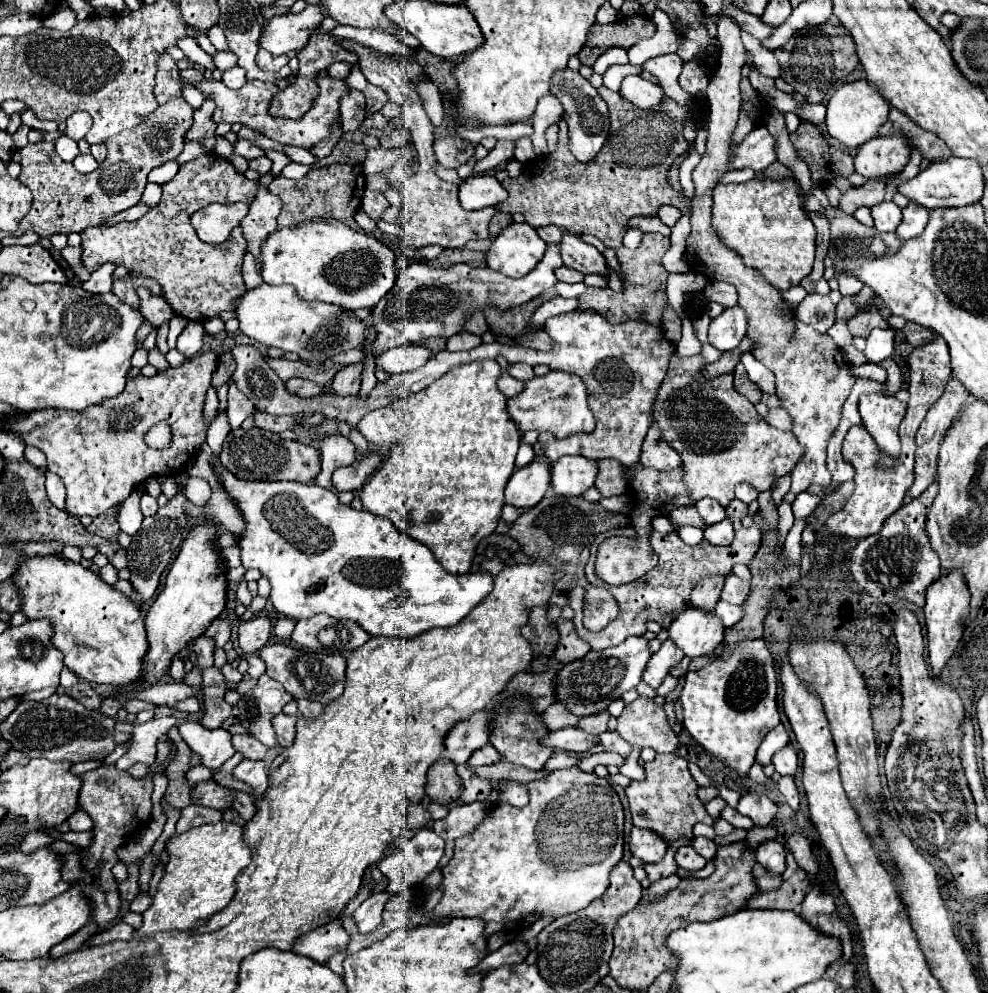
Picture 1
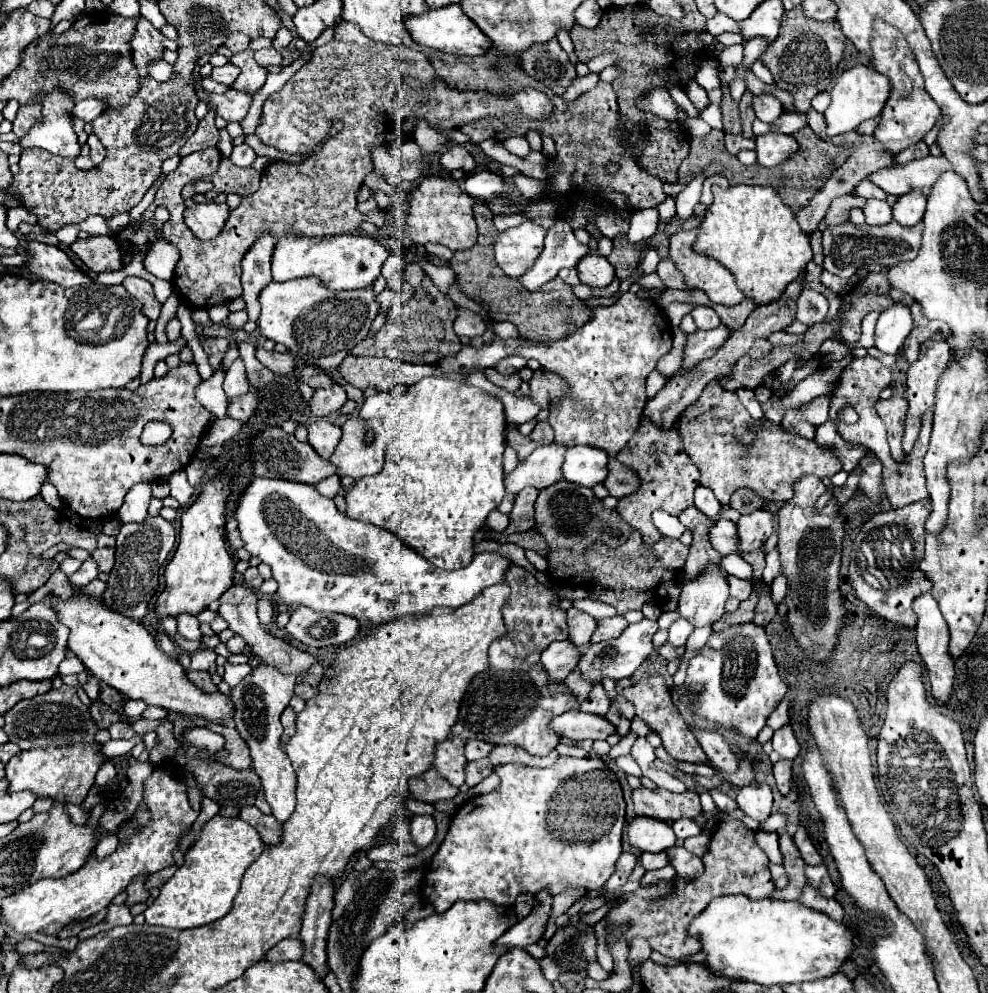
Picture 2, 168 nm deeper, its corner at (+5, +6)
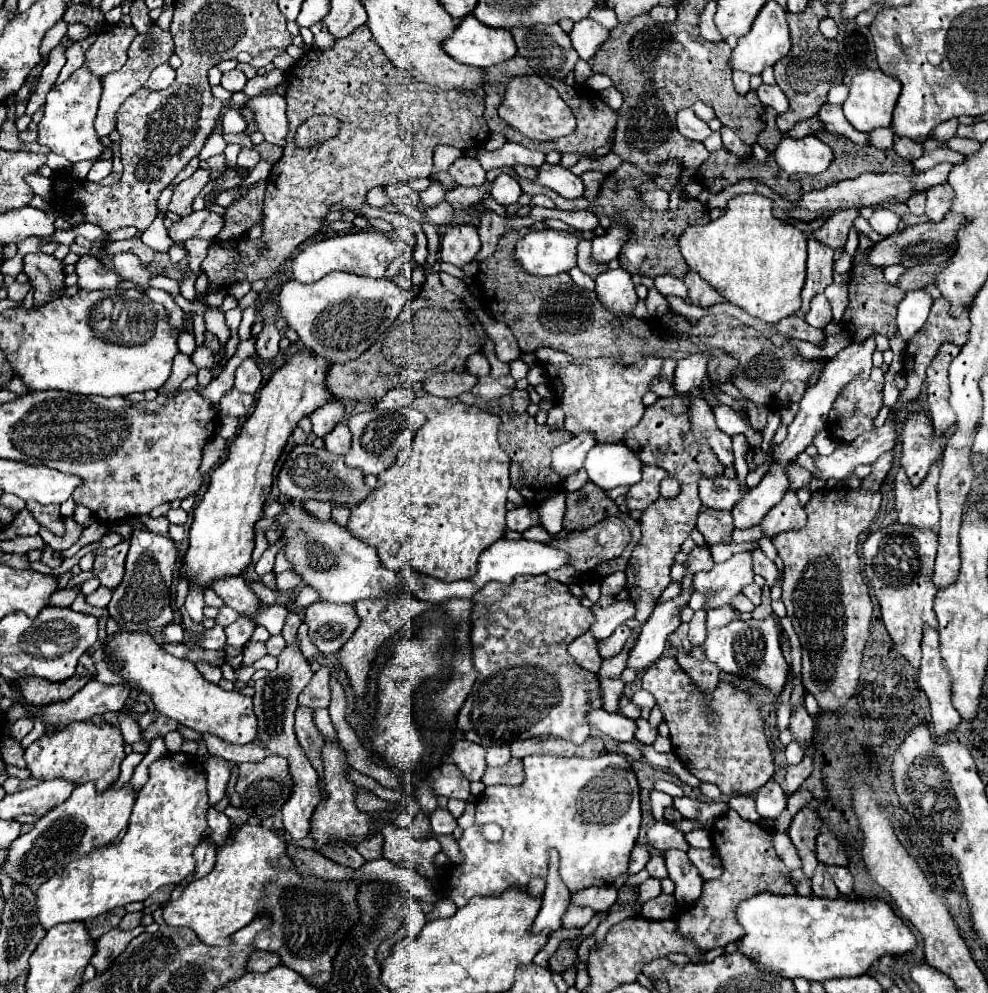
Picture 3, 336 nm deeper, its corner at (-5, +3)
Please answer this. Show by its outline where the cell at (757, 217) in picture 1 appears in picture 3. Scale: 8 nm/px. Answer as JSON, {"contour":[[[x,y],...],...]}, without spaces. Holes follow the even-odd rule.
{"contour":[[[760,194],[736,196],[728,202],[728,208],[720,220],[686,228],[678,238],[678,246],[688,268],[698,272],[712,288],[716,288],[728,304],[742,308],[762,322],[776,324],[802,306],[800,292],[806,280],[806,236],[794,224],[776,218],[772,214],[772,206],[772,200]]]}

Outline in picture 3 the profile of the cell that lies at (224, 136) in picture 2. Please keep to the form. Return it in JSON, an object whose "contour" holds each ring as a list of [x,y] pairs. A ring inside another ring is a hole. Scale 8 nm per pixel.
{"contour":[[[258,94],[250,98],[246,104],[252,108],[254,120],[258,122],[258,130],[264,134],[266,142],[276,144],[280,148],[286,146],[288,134],[288,118],[286,118],[286,100],[280,94]]]}

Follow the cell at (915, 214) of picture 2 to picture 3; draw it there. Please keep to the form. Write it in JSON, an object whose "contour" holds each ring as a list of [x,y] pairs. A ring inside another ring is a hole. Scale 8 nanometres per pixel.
{"contour":[[[940,184],[936,188],[930,188],[926,196],[928,196],[926,216],[932,222],[940,222],[948,214],[948,208],[952,206],[952,188],[948,188],[948,184]]]}

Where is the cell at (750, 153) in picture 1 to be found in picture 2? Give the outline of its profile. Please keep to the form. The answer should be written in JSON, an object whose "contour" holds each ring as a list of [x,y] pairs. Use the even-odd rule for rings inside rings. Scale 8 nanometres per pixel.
{"contour":[[[766,133],[756,139],[756,155],[758,163],[764,167],[774,167],[790,157],[798,149],[798,143],[790,135]]]}

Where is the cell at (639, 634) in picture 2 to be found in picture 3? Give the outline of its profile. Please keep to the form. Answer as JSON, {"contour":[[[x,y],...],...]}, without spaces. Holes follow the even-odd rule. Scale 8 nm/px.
{"contour":[[[690,588],[688,592],[682,590],[676,598],[660,602],[654,608],[652,618],[640,628],[638,642],[636,642],[634,650],[630,652],[628,668],[642,672],[644,668],[648,668],[654,660],[658,660],[662,656],[666,638],[670,632],[674,632],[680,626],[680,612],[682,612],[682,608],[688,606],[692,592],[694,592],[694,588]]]}

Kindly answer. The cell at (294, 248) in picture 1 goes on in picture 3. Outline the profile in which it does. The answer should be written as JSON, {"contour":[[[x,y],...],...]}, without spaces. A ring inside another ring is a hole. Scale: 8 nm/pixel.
{"contour":[[[368,230],[368,232],[352,232],[352,234],[342,234],[342,236],[332,236],[324,238],[318,242],[308,244],[292,262],[292,272],[294,278],[300,280],[302,284],[316,282],[324,278],[326,274],[340,270],[340,272],[352,272],[360,276],[370,276],[370,278],[382,278],[388,264],[396,258],[396,248],[394,242],[380,234],[378,230]]]}

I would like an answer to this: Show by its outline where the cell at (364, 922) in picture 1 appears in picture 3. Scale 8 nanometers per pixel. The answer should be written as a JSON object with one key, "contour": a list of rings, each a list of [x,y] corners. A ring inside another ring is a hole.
{"contour":[[[436,810],[430,814],[430,822],[432,822],[432,830],[434,834],[452,834],[452,830],[456,828],[456,818],[448,812],[448,810]]]}

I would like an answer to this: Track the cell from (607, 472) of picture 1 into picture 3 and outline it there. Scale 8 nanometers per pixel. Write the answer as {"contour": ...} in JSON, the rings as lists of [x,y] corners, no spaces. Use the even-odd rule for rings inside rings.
{"contour":[[[644,466],[642,468],[642,480],[634,486],[630,486],[630,492],[626,494],[626,506],[630,510],[640,510],[644,512],[644,508],[648,508],[660,492],[660,482],[668,476],[668,472],[664,472],[662,468],[656,466]]]}

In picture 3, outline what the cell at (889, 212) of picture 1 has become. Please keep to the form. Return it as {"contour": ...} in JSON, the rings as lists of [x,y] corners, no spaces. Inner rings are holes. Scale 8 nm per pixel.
{"contour":[[[876,208],[874,214],[870,216],[870,226],[882,236],[890,236],[892,232],[896,232],[898,222],[900,218],[892,210],[886,210],[886,208]]]}

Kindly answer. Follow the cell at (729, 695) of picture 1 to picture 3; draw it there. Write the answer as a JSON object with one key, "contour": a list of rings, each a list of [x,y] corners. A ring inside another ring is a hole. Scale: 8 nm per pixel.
{"contour":[[[774,618],[734,620],[724,628],[714,628],[704,640],[704,652],[708,660],[716,662],[722,672],[756,680],[774,694],[778,694],[786,682],[788,664],[780,650],[780,628]]]}

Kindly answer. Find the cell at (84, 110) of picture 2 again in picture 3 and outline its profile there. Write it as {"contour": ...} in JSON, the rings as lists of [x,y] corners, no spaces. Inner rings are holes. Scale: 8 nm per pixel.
{"contour":[[[152,24],[152,32],[146,34],[138,34],[130,48],[128,48],[128,62],[118,70],[108,74],[106,78],[102,78],[102,100],[100,100],[100,108],[98,108],[98,118],[96,118],[96,132],[100,136],[110,136],[110,132],[116,128],[116,112],[122,106],[122,102],[134,94],[150,76],[150,72],[168,62],[168,58],[174,54],[174,42],[170,36],[170,30],[162,30],[158,24]]]}

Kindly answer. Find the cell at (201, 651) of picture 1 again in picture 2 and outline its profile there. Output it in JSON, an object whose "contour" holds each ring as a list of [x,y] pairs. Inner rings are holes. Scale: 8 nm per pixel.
{"contour":[[[182,613],[178,615],[178,633],[190,641],[202,641],[202,633],[200,633],[200,623],[196,617]]]}

